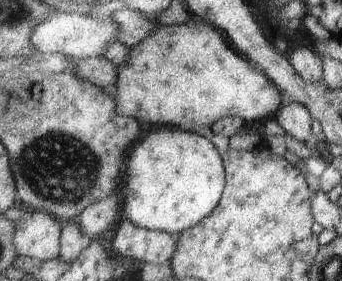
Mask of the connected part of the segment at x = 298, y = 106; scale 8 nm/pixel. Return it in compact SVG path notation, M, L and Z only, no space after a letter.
M288 100L277 111L274 119L286 131L287 137L299 139L308 145L314 144L312 135L314 118L302 103Z

